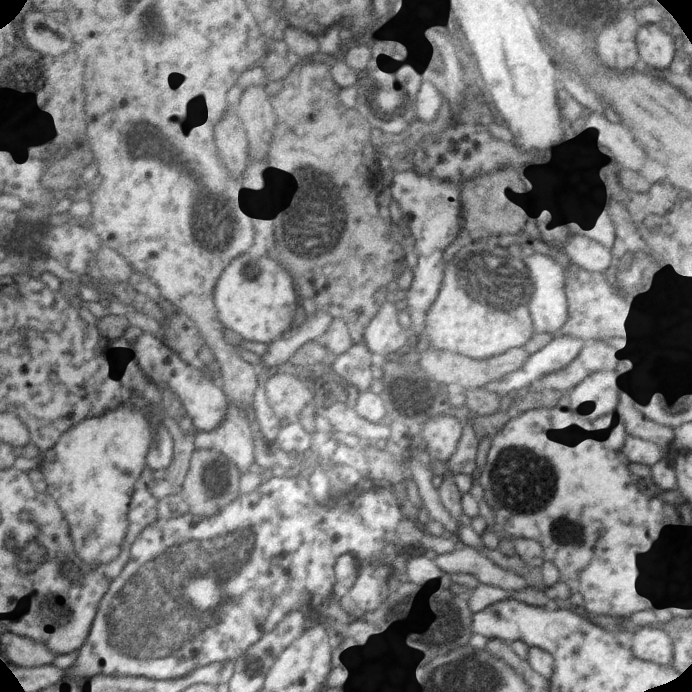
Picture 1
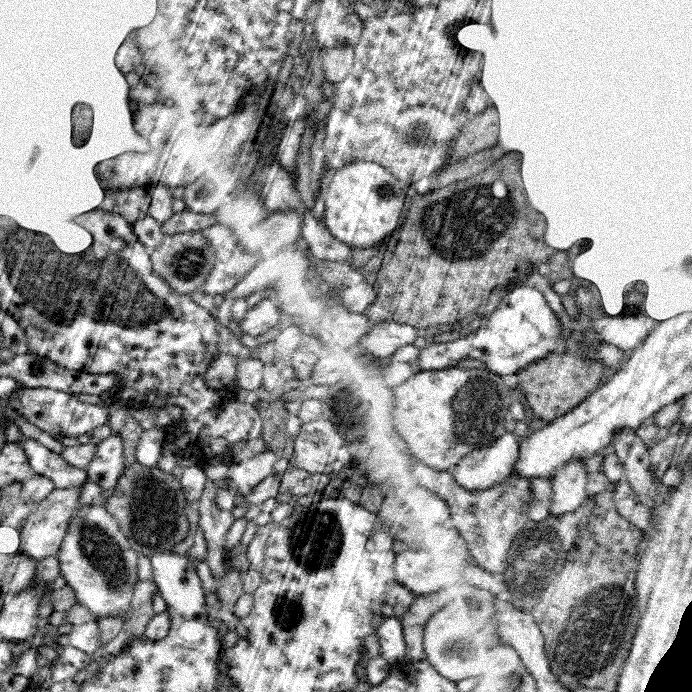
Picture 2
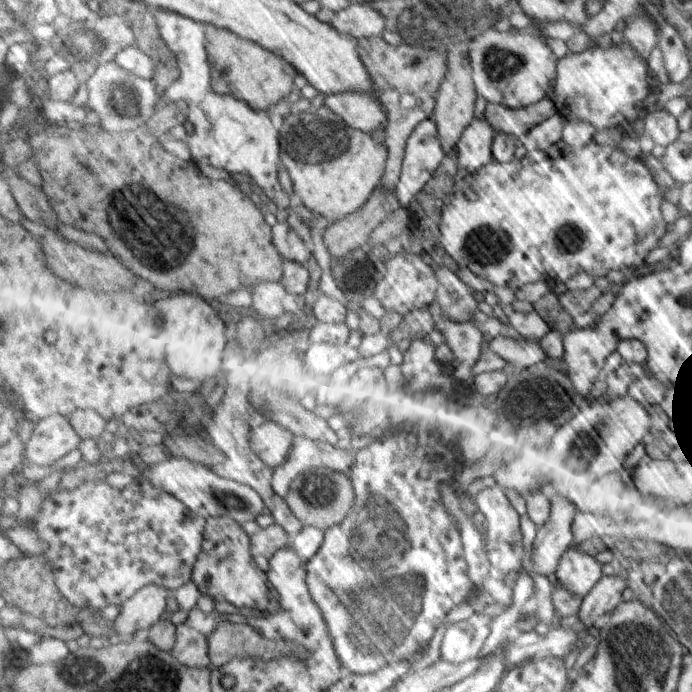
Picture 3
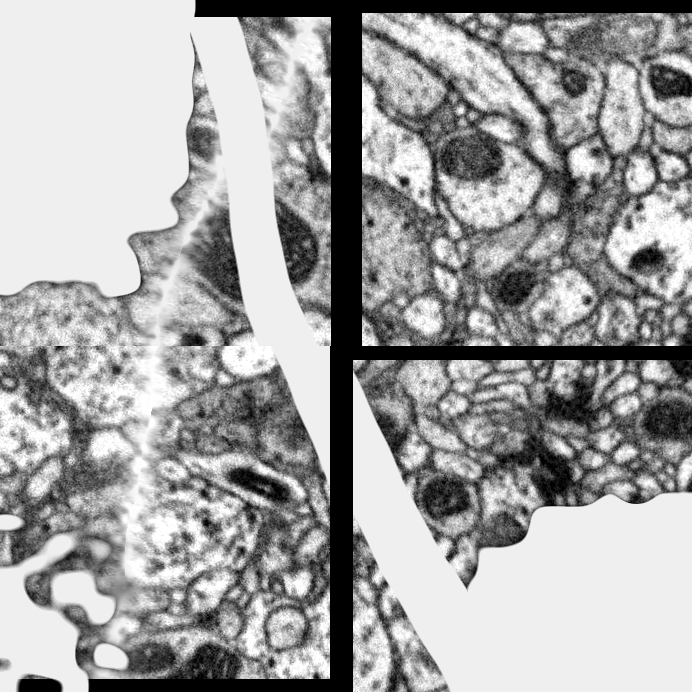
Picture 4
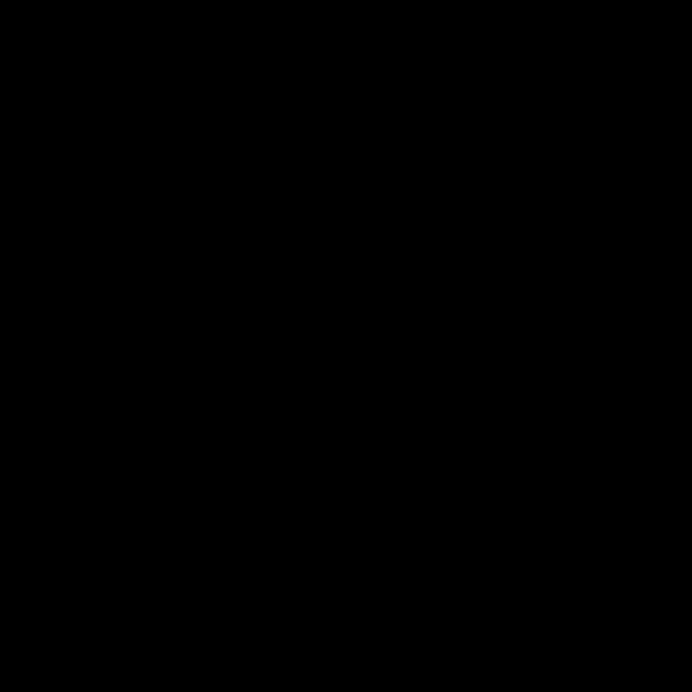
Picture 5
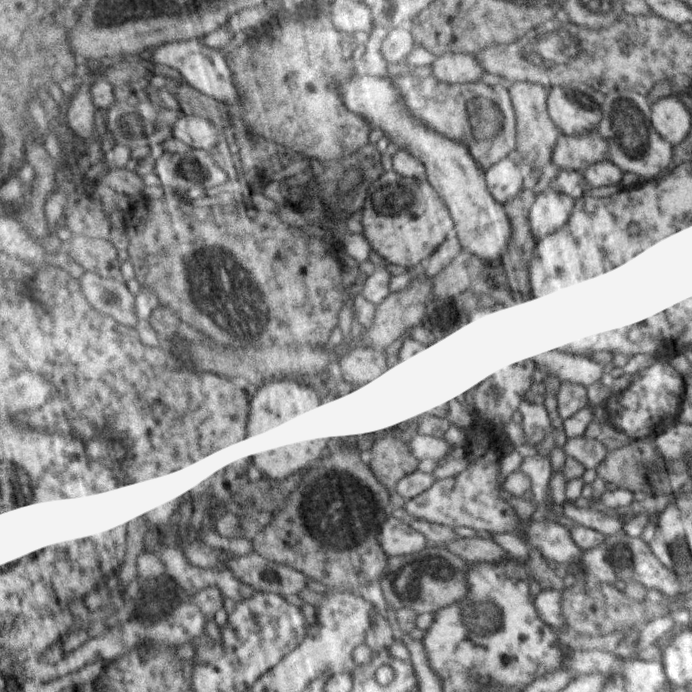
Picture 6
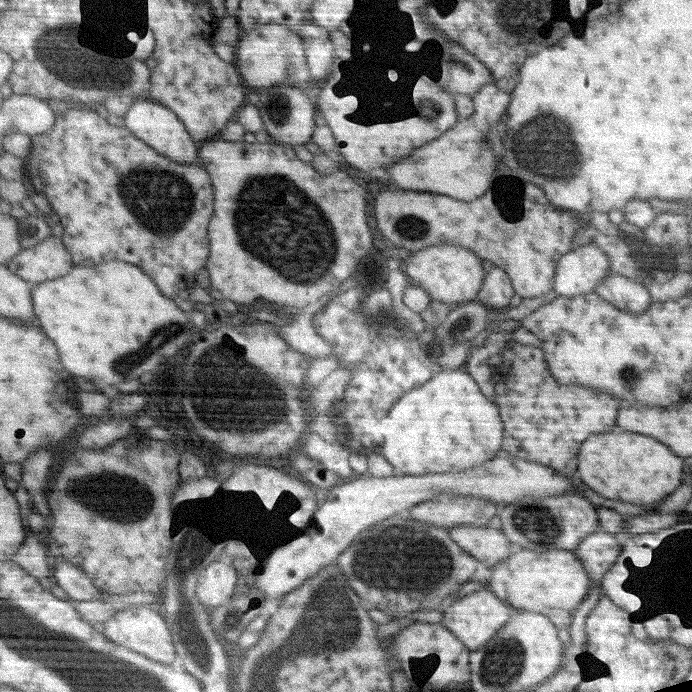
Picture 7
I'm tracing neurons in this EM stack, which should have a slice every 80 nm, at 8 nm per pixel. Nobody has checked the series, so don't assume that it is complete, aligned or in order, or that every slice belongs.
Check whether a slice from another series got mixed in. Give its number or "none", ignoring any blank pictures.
7

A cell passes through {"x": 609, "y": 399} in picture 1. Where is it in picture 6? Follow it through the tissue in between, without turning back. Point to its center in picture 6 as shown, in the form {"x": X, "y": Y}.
{"x": 553, "y": 209}

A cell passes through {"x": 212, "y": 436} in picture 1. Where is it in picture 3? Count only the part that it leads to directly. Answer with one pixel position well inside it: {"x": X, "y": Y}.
{"x": 308, "y": 454}

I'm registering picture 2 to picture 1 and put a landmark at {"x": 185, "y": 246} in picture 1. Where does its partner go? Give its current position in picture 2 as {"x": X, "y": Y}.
{"x": 383, "y": 122}

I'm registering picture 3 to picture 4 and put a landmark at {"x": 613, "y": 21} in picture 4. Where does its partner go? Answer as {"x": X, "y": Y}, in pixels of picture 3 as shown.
{"x": 444, "y": 3}

